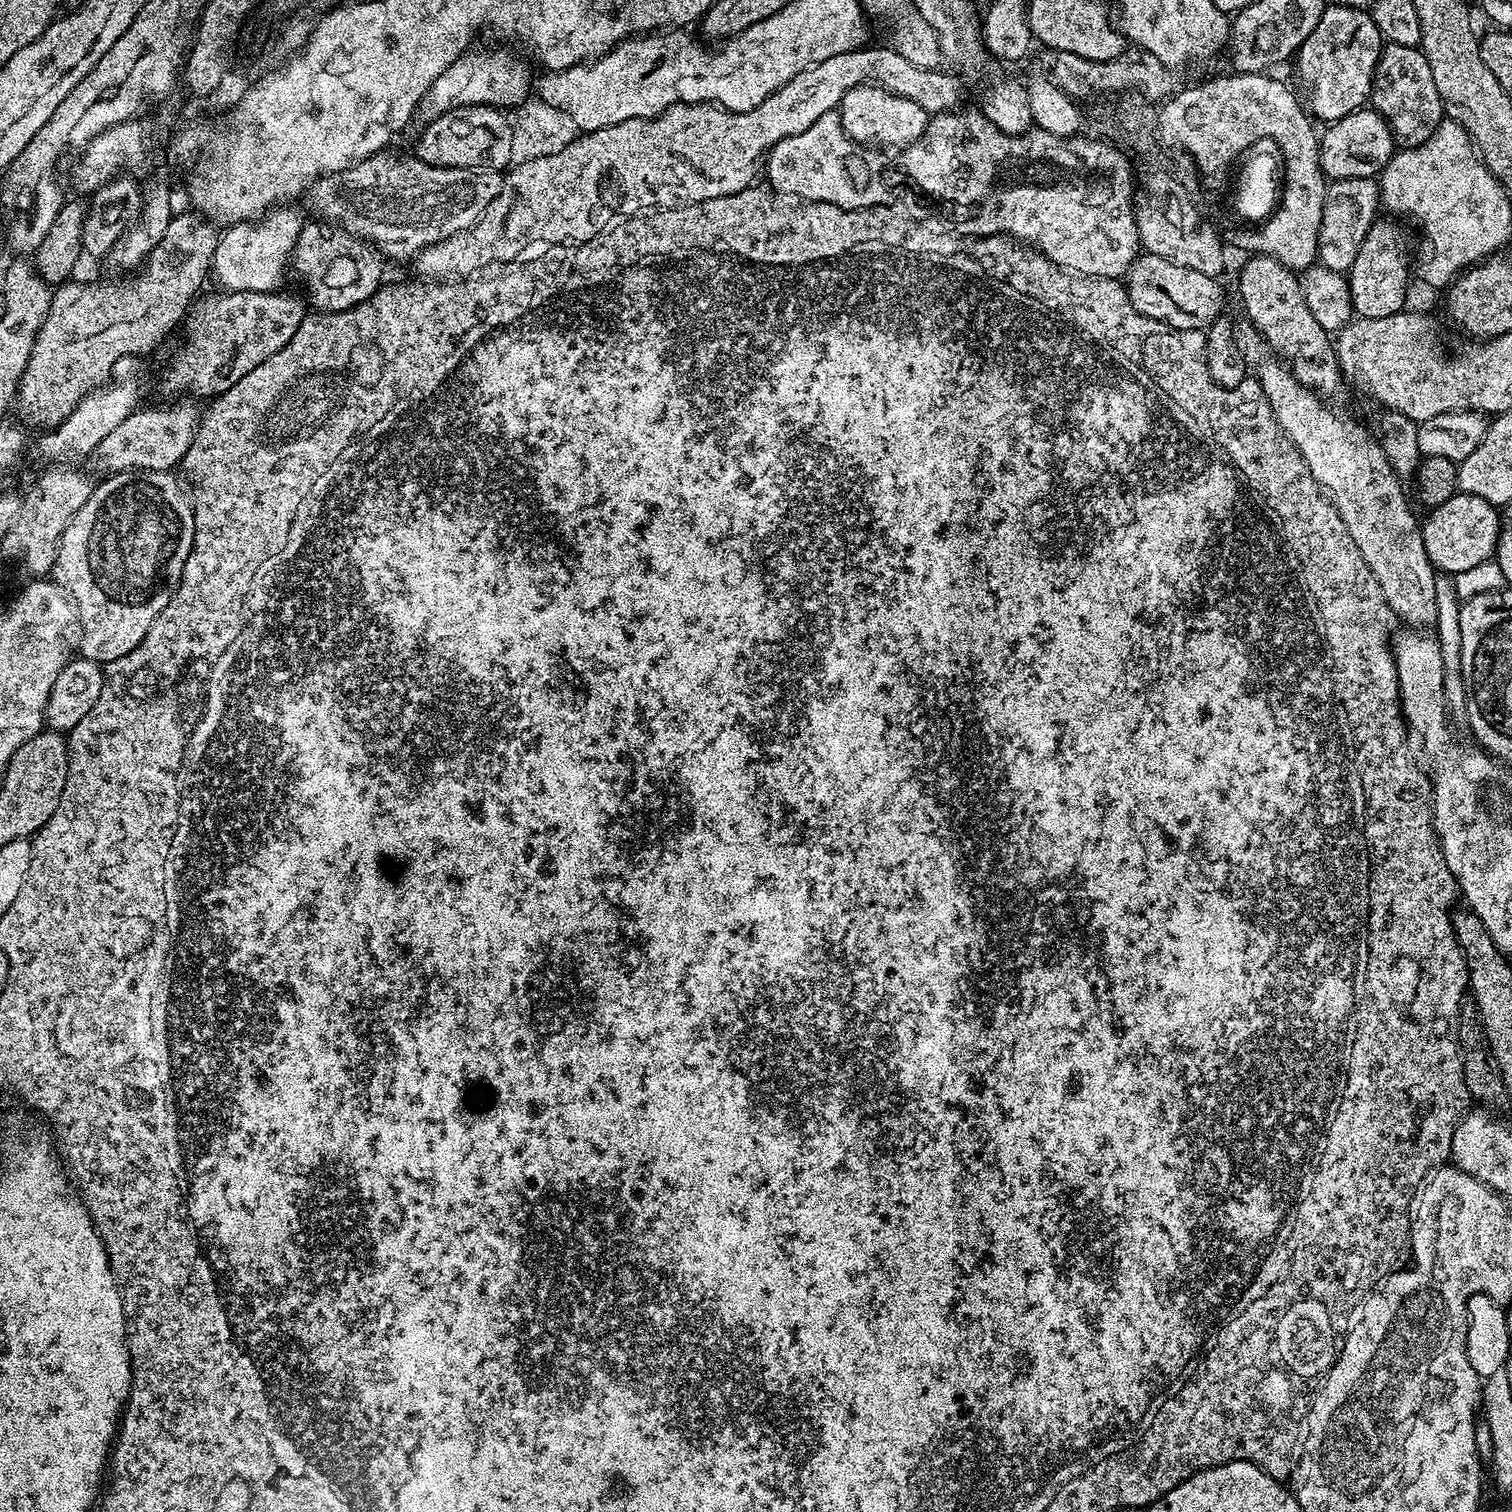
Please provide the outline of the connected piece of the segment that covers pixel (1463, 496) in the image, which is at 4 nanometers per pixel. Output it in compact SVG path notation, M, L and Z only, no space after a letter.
M1457 491L1448 501L1433 507L1428 517L1423 517L1422 531L1426 554L1433 568L1444 574L1471 570L1482 562L1493 559L1500 533L1500 512L1497 505L1477 496Z

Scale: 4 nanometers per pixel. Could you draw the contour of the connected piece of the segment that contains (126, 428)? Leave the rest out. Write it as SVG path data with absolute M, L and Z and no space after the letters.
M172 402L169 408L137 407L112 433L106 434L94 453L94 459L105 468L103 471L108 474L138 468L148 468L151 472L173 471L190 448L202 415L201 409L192 404L176 403L180 402Z

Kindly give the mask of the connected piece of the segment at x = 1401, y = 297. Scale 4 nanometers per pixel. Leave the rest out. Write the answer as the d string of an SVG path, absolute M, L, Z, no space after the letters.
M1388 216L1374 221L1346 274L1352 309L1359 317L1383 318L1403 311L1405 307L1410 250L1403 228L1396 226L1394 221Z

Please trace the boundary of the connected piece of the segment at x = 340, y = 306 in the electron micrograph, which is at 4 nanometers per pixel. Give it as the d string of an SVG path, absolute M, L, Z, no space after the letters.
M324 222L305 223L300 229L300 236L296 240L296 247L292 249L290 257L291 271L296 271L304 279L304 288L308 291L306 300L321 313L345 312L347 308L358 306L366 302L382 286L385 261L379 255L374 254L373 249L365 241L345 232L342 228L329 226Z

